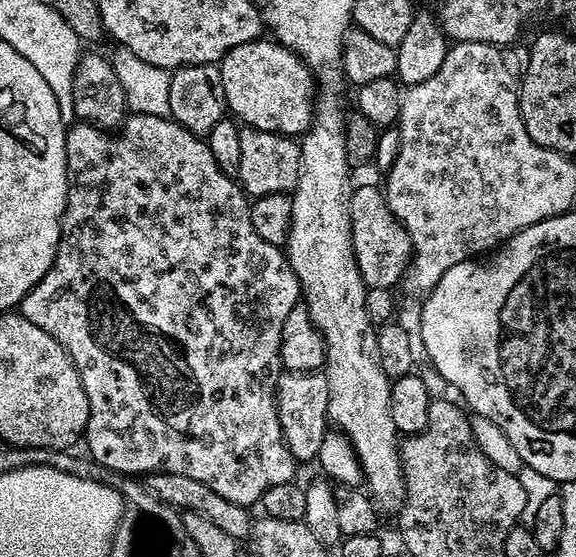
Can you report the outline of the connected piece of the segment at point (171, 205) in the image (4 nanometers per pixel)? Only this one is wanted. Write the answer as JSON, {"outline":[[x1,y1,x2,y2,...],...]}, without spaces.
{"outline":[[132,113,125,118,115,133,98,127,94,123,77,121,67,128,64,140,66,141,66,165,68,166,68,204,62,217,58,249,50,269,44,274,42,281,38,281,38,285,34,285,34,289,30,289,28,296,20,302,18,311,19,314,25,315,30,321,34,321,34,325,38,325,38,329,46,329,46,333,50,333,50,337,57,339,66,349,66,353,71,357,72,363,78,369,80,380,86,389,86,397,90,405,86,443,88,439,88,451,92,454,93,461,101,463,108,471,118,471,117,473,121,476,143,477,155,475,158,471,182,473,182,477,194,477,194,481,202,481,202,485,210,485,210,489,214,489,214,493,218,493,218,497,226,497,228,503,237,503,240,507,246,508,259,504,260,498,266,493,266,489,270,489,270,485,290,483,297,478,296,467,298,468,298,461,292,456,290,449,286,445,282,425,278,417,278,409,276,408,276,382,279,381,282,374,280,366,282,324,290,314,290,309,294,309,294,305,301,302,302,299,300,282,294,273,294,269,288,264,287,254,279,246,264,241,258,235,250,219,249,196,244,194,239,182,233,176,222,173,218,161,214,161,214,153,210,153,207,142,201,136,190,133,185,127,178,125,172,118,163,115,137,115]]}

